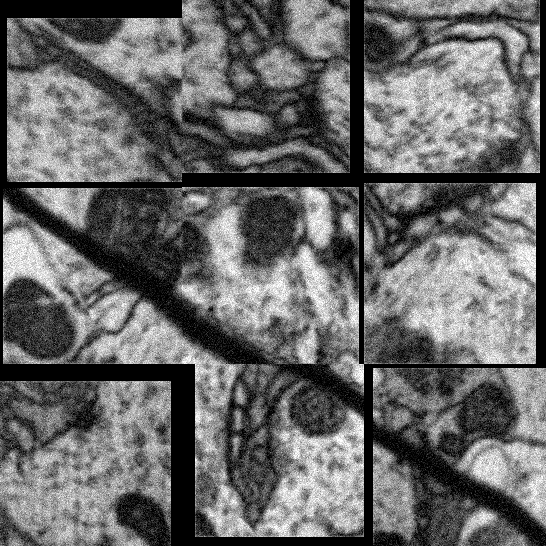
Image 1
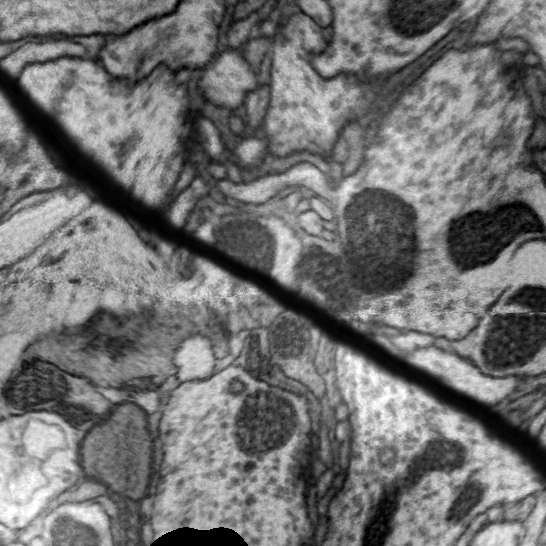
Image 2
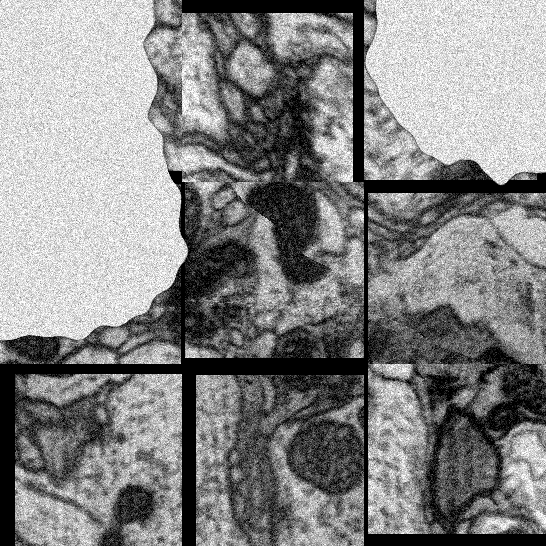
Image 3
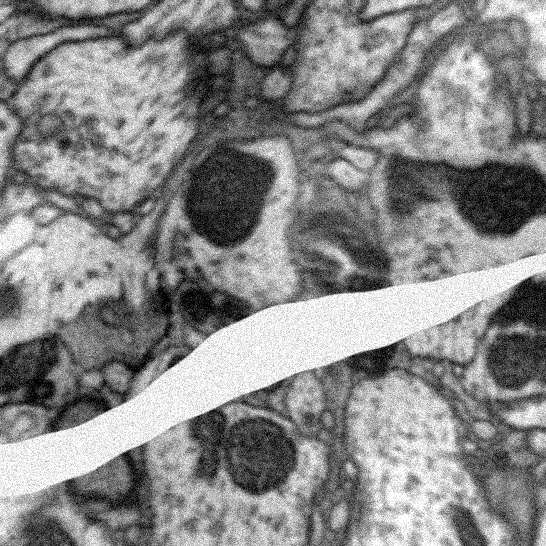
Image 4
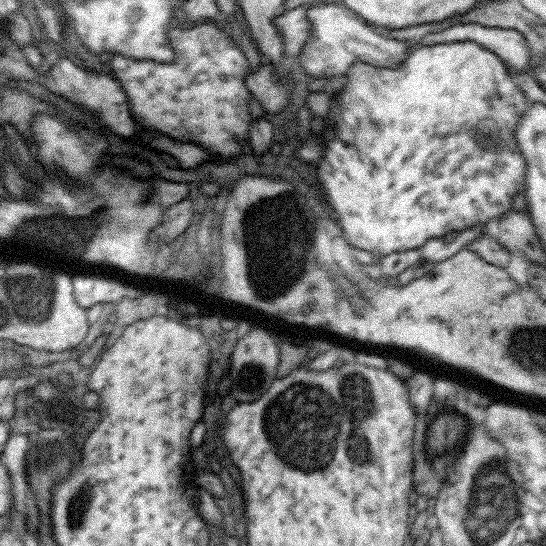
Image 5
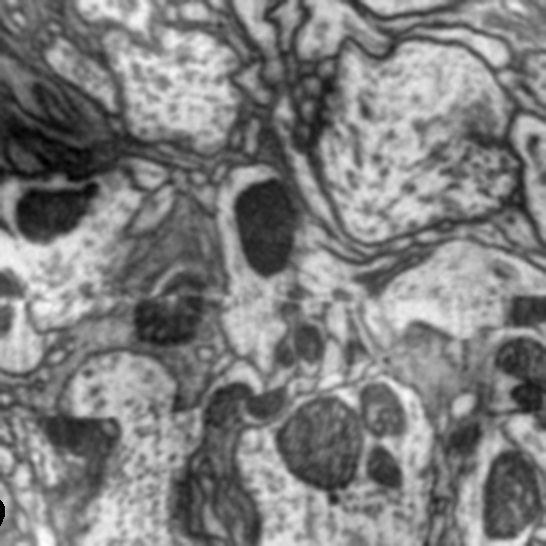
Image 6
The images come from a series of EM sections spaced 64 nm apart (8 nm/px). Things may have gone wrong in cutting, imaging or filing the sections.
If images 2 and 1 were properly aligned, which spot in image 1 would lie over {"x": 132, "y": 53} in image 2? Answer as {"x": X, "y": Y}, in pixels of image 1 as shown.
{"x": 381, "y": 39}

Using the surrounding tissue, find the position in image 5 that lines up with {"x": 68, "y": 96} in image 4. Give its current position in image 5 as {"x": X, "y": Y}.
{"x": 468, "y": 103}

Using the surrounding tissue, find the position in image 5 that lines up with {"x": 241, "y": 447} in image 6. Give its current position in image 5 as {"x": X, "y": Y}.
{"x": 231, "y": 431}

